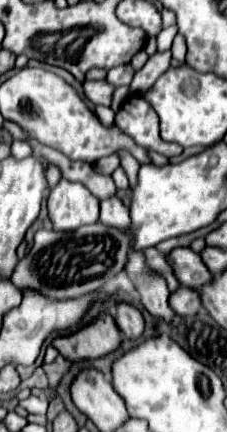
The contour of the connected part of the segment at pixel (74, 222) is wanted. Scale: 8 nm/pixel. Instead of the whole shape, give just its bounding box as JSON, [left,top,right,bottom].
[47,179,99,231]

